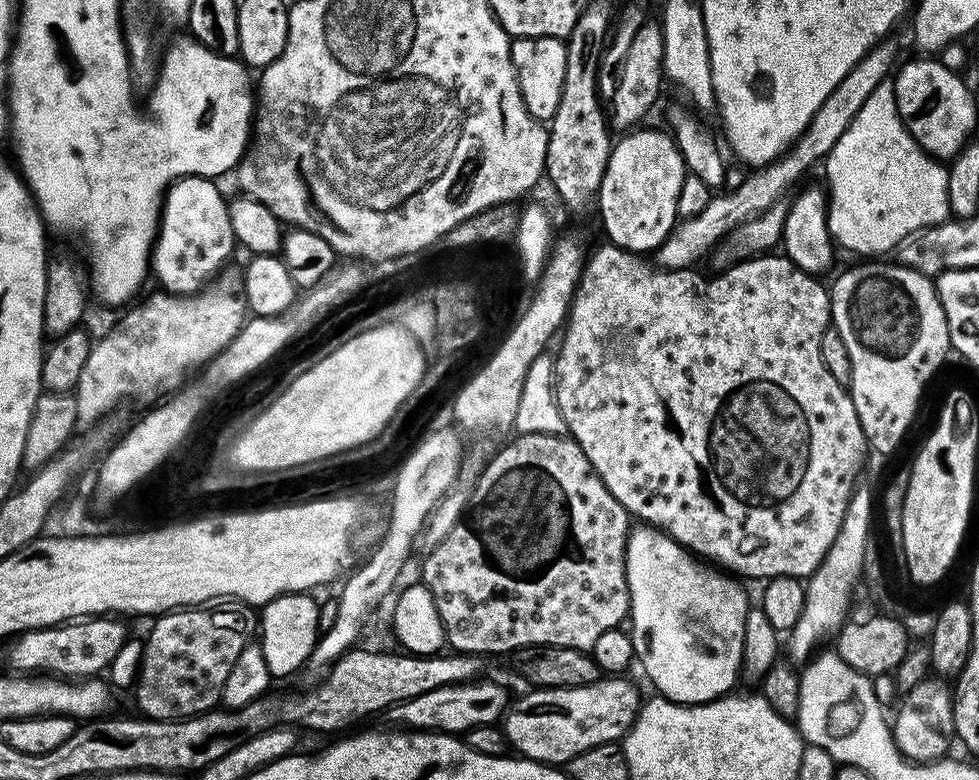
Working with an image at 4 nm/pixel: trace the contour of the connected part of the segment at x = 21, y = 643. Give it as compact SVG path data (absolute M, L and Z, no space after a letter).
M81 618L75 622L58 624L54 628L38 628L17 635L12 648L12 664L20 674L51 674L57 678L96 678L111 664L114 654L122 650L130 632L120 618Z

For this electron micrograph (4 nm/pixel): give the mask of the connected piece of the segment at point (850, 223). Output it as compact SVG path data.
M891 79L878 82L874 92L870 94L870 98L866 98L866 102L862 102L862 110L858 110L858 114L854 118L854 122L850 122L850 126L846 130L846 134L842 134L842 138L838 138L838 142L832 147L832 153L826 157L826 165L828 164L828 188L826 187L826 211L828 213L828 229L832 235L833 241L837 245L840 244L848 252L857 252L860 258L880 258L883 252L891 253L896 245L902 242L902 238L906 238L910 234L914 234L923 228L929 228L935 224L949 219L950 213L948 209L947 198L947 182L948 171L941 161L931 157L928 153L923 152L918 146L916 139L908 132L908 128L902 122L902 118L898 114L898 106L896 105L896 85Z

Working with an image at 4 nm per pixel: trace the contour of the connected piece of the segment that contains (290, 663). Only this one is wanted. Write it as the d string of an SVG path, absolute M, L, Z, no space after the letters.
M308 594L276 596L263 605L259 613L258 643L266 658L266 666L274 678L288 676L300 667L303 669L316 648L317 639L321 635L318 626L320 604L312 601L310 597Z

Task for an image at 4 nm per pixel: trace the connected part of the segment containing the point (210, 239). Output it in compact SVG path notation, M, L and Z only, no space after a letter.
M184 176L164 194L150 268L165 292L191 294L201 291L234 249L230 204L224 201L216 184L219 183L215 179L206 176Z

